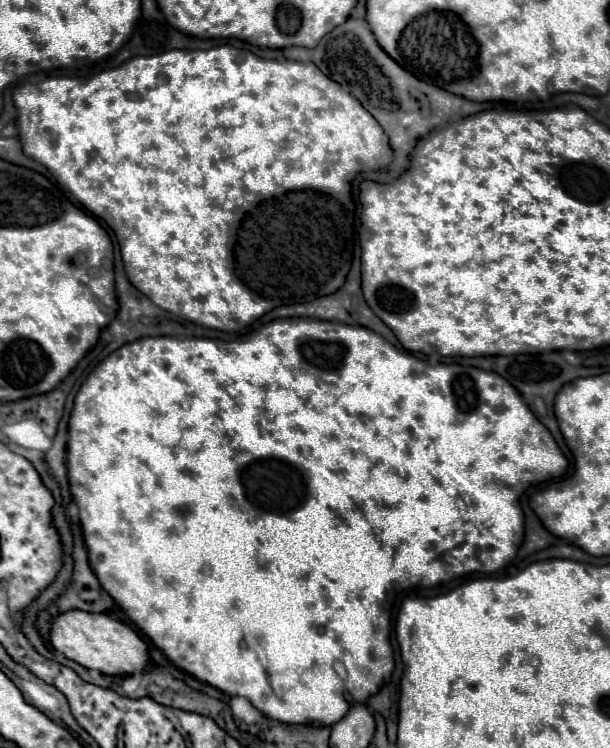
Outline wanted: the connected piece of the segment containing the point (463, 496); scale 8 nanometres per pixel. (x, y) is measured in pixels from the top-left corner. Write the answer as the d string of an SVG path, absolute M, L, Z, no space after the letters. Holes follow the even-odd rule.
M279 319L273 323L264 324L248 335L235 341L219 341L219 339L175 339L175 337L143 337L139 341L127 343L113 351L107 359L103 359L95 371L87 377L87 381L81 385L75 405L69 419L69 441L67 441L67 469L69 469L69 485L71 495L79 507L79 519L83 527L85 547L89 553L89 563L93 573L97 575L103 589L123 607L127 617L183 671L191 673L199 681L205 681L217 689L221 689L227 695L243 695L247 697L261 713L265 713L269 719L281 721L281 723L293 723L293 725L315 725L315 727L327 727L341 717L345 717L349 705L345 701L345 693L351 693L351 697L359 703L367 701L369 695L375 695L393 673L393 651L389 643L389 611L383 607L387 591L393 589L393 583L399 583L405 577L405 587L437 587L441 583L447 583L461 575L463 559L469 559L469 573L495 573L509 565L519 545L525 537L525 517L519 505L519 497L533 485L547 483L549 479L560 478L567 473L567 459L561 453L559 445L555 443L549 429L533 415L533 411L523 403L521 395L509 381L505 381L501 375L491 371L481 371L477 367L463 367L458 364L431 364L421 361L408 352L399 350L389 341L385 341L381 335L373 333L367 327L353 327L333 321L319 321L319 319ZM415 445L419 449L419 459L407 461L403 459L403 453Z

